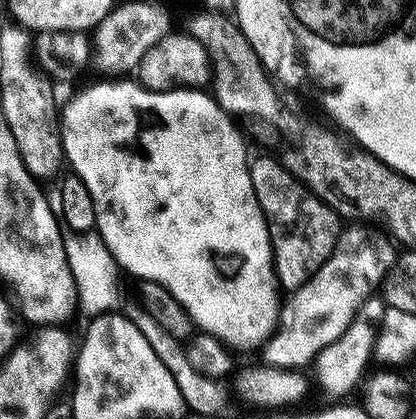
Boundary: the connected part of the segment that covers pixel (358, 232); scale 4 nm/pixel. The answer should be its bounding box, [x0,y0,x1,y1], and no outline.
[264,226,391,369]

